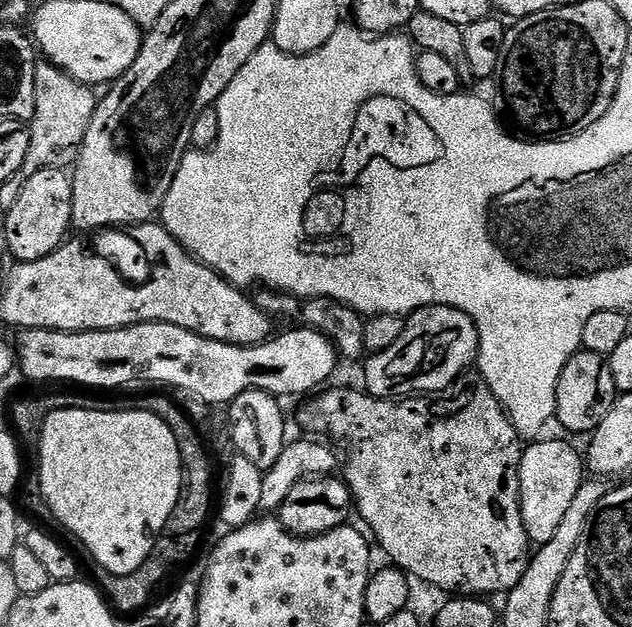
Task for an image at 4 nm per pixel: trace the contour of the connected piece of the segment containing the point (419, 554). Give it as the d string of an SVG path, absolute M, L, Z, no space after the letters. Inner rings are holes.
M464 374L450 387L451 396L443 396L440 400L404 398L394 402L378 400L376 396L368 396L363 390L354 392L351 388L328 387L311 398L316 398L316 400L308 399L306 401L308 404L300 410L299 420L311 431L308 433L330 438L332 441L340 440L341 443L347 444L351 453L345 456L345 468L347 464L345 483L351 490L354 511L371 527L370 535L373 540L373 535L375 535L376 540L374 543L376 545L379 543L383 547L384 554L391 559L388 561L394 567L406 572L418 583L420 580L423 584L432 584L433 587L447 592L443 594L470 594L480 598L490 597L492 595L490 592L506 594L513 590L513 586L517 586L521 582L527 564L533 555L533 545L531 539L525 534L525 522L521 518L521 502L519 501L519 471L521 470L524 445L521 443L519 431L512 426L511 420L507 417L507 411L497 402L493 390L489 390L483 376Z

